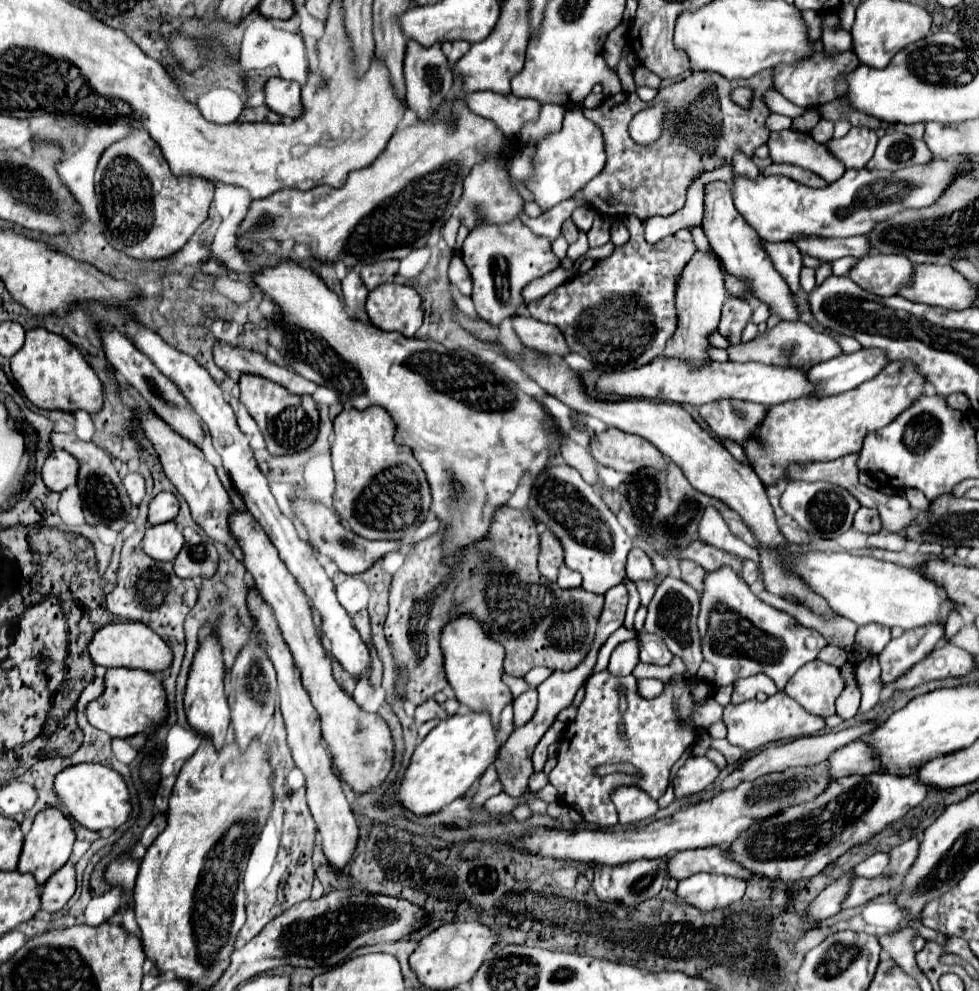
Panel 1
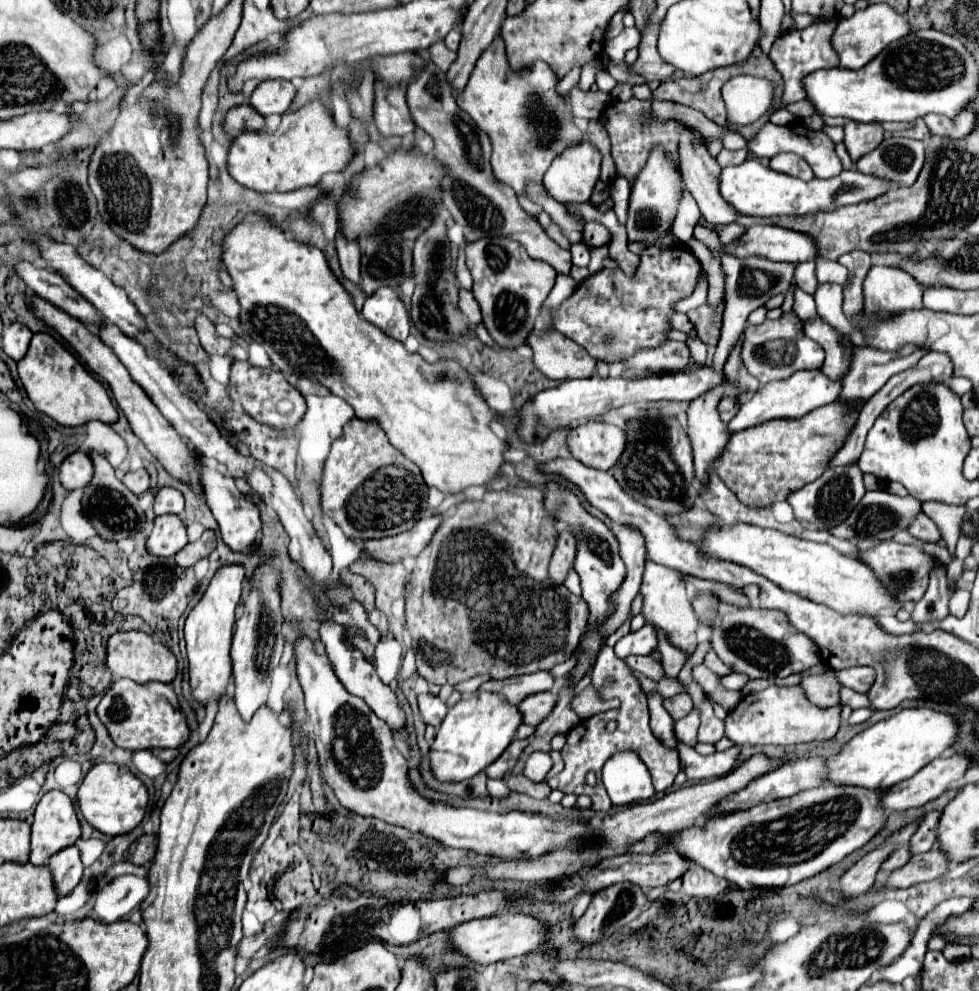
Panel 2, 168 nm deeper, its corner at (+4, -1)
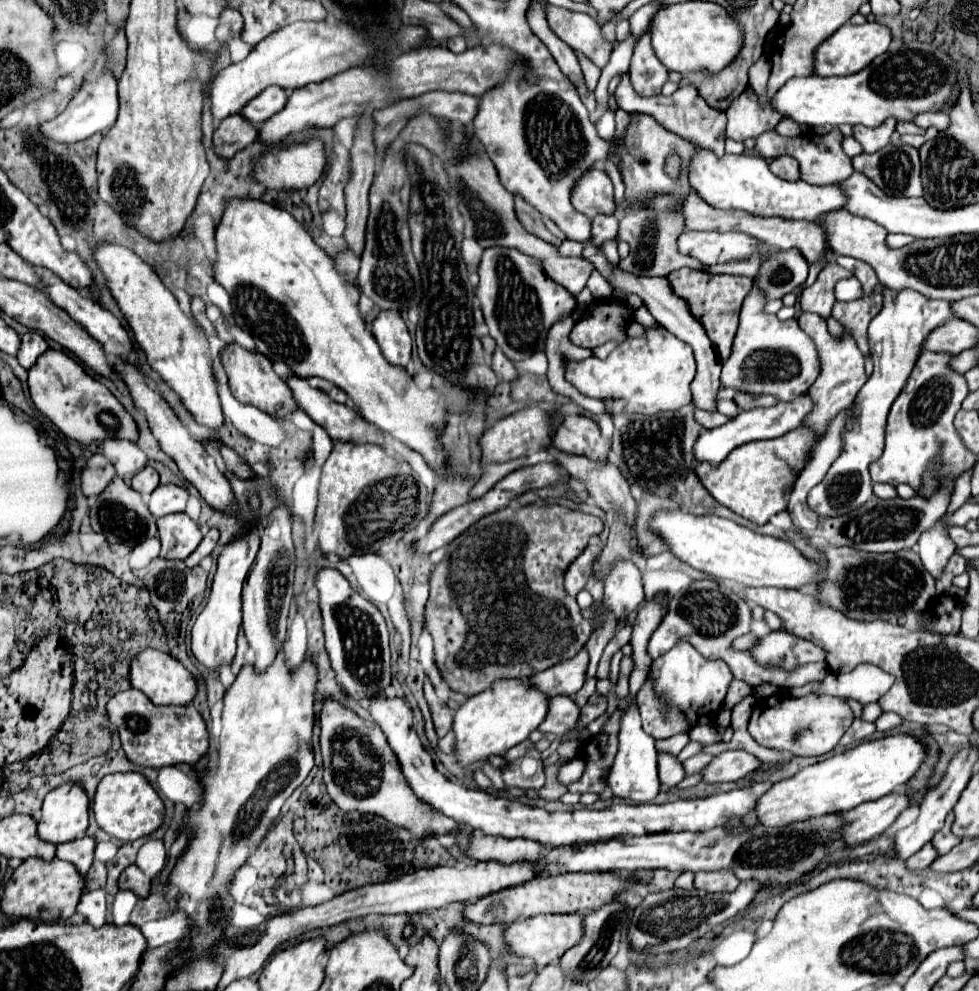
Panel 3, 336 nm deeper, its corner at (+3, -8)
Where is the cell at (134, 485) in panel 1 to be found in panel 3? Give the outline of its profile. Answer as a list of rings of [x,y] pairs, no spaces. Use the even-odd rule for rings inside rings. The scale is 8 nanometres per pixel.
[[[146,466],[144,470],[140,470],[130,480],[130,488],[134,488],[136,492],[140,492],[144,498],[148,498],[154,492],[156,486],[158,486],[158,472],[152,466]]]

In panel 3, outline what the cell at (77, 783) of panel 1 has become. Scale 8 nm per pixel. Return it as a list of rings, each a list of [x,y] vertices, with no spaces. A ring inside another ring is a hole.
[[[118,772],[118,774],[104,776],[96,788],[92,810],[98,826],[106,834],[122,842],[132,842],[152,834],[162,824],[164,818],[164,804],[160,796],[138,772]]]

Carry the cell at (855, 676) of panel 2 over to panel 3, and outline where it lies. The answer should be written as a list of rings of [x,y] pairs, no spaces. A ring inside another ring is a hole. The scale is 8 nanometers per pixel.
[[[860,664],[846,674],[830,672],[822,682],[820,694],[846,696],[858,700],[860,704],[868,704],[876,702],[892,686],[892,682],[894,680],[888,676],[888,672],[882,672],[872,664]]]

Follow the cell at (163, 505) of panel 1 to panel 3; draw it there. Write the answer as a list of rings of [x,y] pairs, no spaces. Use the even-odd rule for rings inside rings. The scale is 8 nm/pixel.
[[[176,484],[158,486],[150,496],[150,512],[156,518],[162,518],[166,514],[184,512],[188,502],[188,492]]]

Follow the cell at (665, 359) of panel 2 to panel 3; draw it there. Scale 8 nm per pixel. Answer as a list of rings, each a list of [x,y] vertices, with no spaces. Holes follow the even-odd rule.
[[[646,328],[644,338],[628,338],[614,348],[606,360],[594,356],[586,360],[564,358],[566,380],[590,398],[626,398],[626,412],[654,414],[660,410],[676,410],[692,402],[690,382],[694,380],[696,364],[688,344],[672,336],[666,328]]]

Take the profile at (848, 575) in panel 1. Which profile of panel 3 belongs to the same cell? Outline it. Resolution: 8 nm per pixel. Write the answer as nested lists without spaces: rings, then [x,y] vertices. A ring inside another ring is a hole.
[[[660,510],[650,522],[652,530],[670,546],[672,554],[714,580],[734,580],[744,586],[772,586],[786,590],[818,588],[826,572],[782,538],[756,534],[720,516],[694,516],[682,510]]]

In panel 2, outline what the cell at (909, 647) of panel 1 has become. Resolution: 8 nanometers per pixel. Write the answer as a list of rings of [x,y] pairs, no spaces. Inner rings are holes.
[[[935,559],[937,565],[931,571],[931,583],[927,593],[923,595],[921,601],[915,603],[915,611],[913,611],[913,619],[915,621],[931,621],[931,619],[943,619],[947,617],[949,609],[947,609],[947,601],[951,597],[949,585],[947,585],[947,571],[945,565]]]

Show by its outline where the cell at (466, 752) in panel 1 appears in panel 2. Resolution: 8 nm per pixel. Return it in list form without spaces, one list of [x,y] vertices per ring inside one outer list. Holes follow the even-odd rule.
[[[477,693],[471,699],[461,699],[449,709],[443,719],[435,743],[431,745],[431,769],[439,781],[463,781],[475,777],[493,763],[507,745],[515,739],[523,715],[517,705],[511,705],[501,693]]]

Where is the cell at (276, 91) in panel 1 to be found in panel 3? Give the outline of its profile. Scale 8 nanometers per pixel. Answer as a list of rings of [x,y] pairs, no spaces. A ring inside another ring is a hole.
[[[270,86],[260,96],[250,100],[242,108],[242,114],[254,126],[260,126],[260,124],[264,124],[264,120],[268,120],[268,116],[274,116],[276,112],[280,112],[280,108],[284,108],[286,102],[288,102],[286,92],[280,86]]]

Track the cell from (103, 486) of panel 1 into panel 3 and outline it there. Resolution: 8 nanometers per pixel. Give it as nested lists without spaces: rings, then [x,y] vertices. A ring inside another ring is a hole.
[[[120,476],[116,480],[112,480],[112,484],[108,484],[108,488],[104,492],[100,492],[98,500],[90,508],[90,526],[94,532],[104,534],[110,544],[118,542],[118,544],[124,544],[128,548],[134,548],[142,540],[158,534],[156,518],[144,506],[142,496],[138,492],[134,492]]]

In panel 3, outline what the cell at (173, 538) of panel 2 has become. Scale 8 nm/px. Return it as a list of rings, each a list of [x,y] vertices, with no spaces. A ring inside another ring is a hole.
[[[168,514],[158,520],[160,532],[160,558],[186,560],[202,540],[202,532],[194,520],[186,514]]]

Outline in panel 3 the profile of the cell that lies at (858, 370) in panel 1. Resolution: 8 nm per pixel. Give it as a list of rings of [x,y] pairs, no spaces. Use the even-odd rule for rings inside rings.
[[[806,392],[796,396],[796,400],[790,400],[790,402],[778,402],[770,408],[752,408],[748,412],[740,412],[736,418],[730,418],[724,426],[706,430],[704,436],[700,436],[696,446],[694,446],[694,456],[700,462],[710,462],[716,466],[740,444],[754,442],[754,440],[778,438],[778,436],[784,436],[786,432],[802,426],[804,416],[808,416],[808,412],[812,412],[812,400],[808,398]]]

